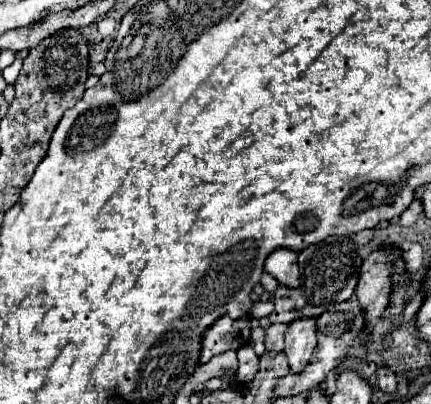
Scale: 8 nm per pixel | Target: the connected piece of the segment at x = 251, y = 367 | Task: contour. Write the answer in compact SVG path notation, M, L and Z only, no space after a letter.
M251 346L241 348L239 352L239 370L237 370L237 380L243 384L249 384L255 374L259 372L259 356L253 352Z

